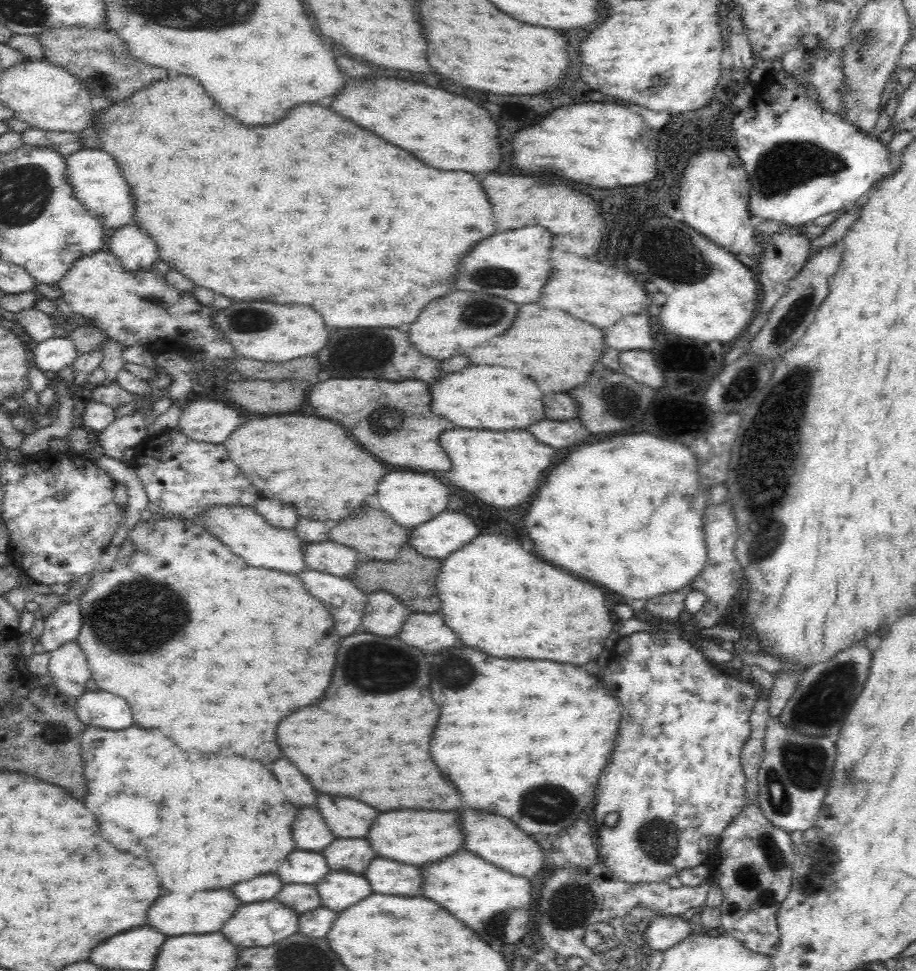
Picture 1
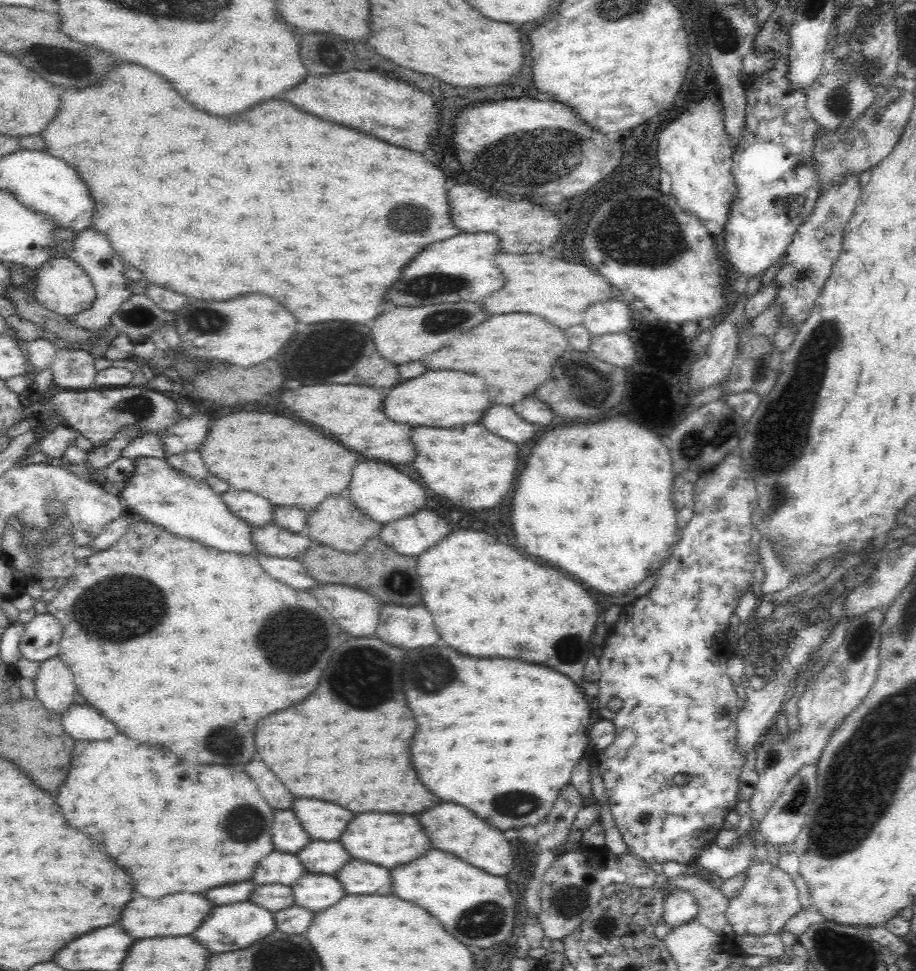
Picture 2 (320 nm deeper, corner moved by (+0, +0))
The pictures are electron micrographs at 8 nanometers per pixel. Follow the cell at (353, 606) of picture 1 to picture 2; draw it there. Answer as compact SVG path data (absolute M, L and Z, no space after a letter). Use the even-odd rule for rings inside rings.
M252 552L250 555L260 563L260 567L270 577L294 589L306 591L320 583L306 575L306 571L302 569L302 563L296 559L268 556L258 552Z

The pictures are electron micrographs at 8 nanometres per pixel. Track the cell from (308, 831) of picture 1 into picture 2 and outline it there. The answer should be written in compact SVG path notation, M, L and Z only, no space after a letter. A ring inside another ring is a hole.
M278 810L274 814L274 824L270 830L272 830L274 850L283 853L296 855L311 841L308 833L304 832L302 826L298 824L292 810Z

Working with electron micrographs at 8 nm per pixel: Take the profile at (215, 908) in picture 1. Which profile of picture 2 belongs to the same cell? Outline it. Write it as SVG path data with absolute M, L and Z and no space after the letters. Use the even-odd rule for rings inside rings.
M170 894L166 898L148 900L144 896L132 896L128 906L122 910L120 926L132 938L156 938L156 936L188 936L202 922L204 914L210 910L210 902L196 894Z

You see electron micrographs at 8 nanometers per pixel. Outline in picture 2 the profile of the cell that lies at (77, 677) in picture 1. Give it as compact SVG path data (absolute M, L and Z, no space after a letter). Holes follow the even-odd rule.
M58 656L39 663L33 683L36 699L47 711L62 714L74 702L72 672Z

